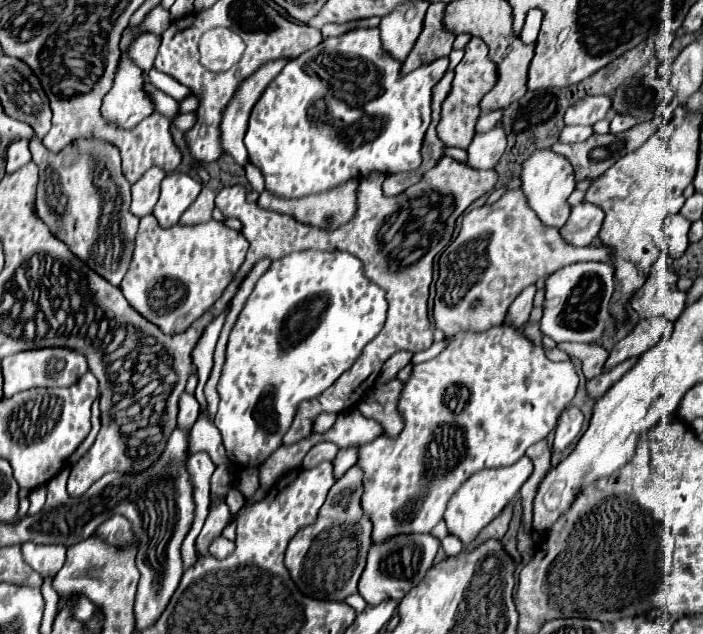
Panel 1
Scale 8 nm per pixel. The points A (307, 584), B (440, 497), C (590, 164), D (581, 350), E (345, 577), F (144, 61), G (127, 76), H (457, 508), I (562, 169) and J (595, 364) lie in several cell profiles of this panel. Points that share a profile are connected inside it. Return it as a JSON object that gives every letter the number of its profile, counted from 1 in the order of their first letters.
{"A":1,"B":2,"C":3,"D":4,"E":1,"F":5,"G":6,"H":7,"I":8,"J":4}

